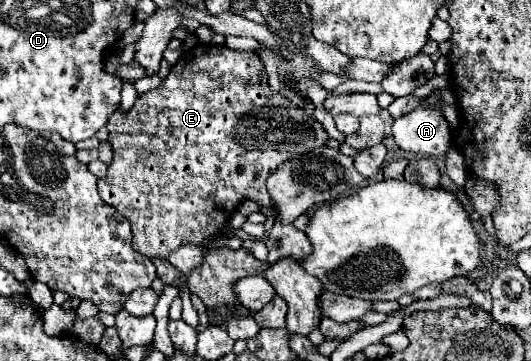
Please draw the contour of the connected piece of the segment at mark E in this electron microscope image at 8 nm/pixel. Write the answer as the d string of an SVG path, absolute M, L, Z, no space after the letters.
M197 44L197 46L193 46L193 48L187 48L187 50L179 56L177 64L171 66L167 78L163 80L163 84L161 84L159 88L149 90L149 92L145 92L145 94L139 94L137 100L135 100L135 104L133 104L133 108L131 108L129 112L123 112L121 108L117 108L117 112L113 112L113 116L109 116L107 130L109 130L109 144L111 144L111 148L113 148L113 162L109 164L107 176L99 180L99 196L103 198L105 204L109 204L111 208L115 208L119 214L123 214L123 216L131 222L133 248L135 248L137 252L149 256L149 258L155 258L155 256L167 258L175 248L179 248L179 246L185 244L185 242L193 242L193 244L203 246L203 250L205 250L205 262L189 274L189 290L191 290L193 294L197 294L197 296L205 302L205 306L215 308L215 310L221 312L221 314L227 312L227 310L225 310L227 304L233 304L235 310L237 310L237 314L249 312L247 308L243 308L243 306L235 300L235 296L233 296L233 282L237 282L237 280L241 280L241 278L245 278L245 276L261 274L261 270L265 270L267 264L259 262L257 258L253 258L253 256L251 256L247 250L243 250L243 248L239 248L239 250L231 250L231 248L213 250L213 248L209 248L211 238L213 238L213 236L219 236L219 234L223 232L225 222L229 220L231 212L237 208L237 204L239 204L241 200L247 200L247 198L249 198L249 200L255 200L255 202L261 204L261 206L271 206L273 202L271 202L271 196L269 196L269 192L267 192L267 188L265 188L265 180L267 180L269 172L271 172L273 168L277 168L281 162L289 160L289 156L297 156L297 154L301 154L301 152L311 152L313 148L325 146L325 142L327 142L329 136L327 136L327 132L323 130L323 126L321 126L317 120L309 118L309 116L307 116L305 112L301 112L299 108L291 106L283 96L279 96L279 92L277 92L277 96L273 94L273 90L271 90L269 84L267 84L263 60L261 60L261 56L259 56L257 52L231 50L229 46L205 46L205 44Z

